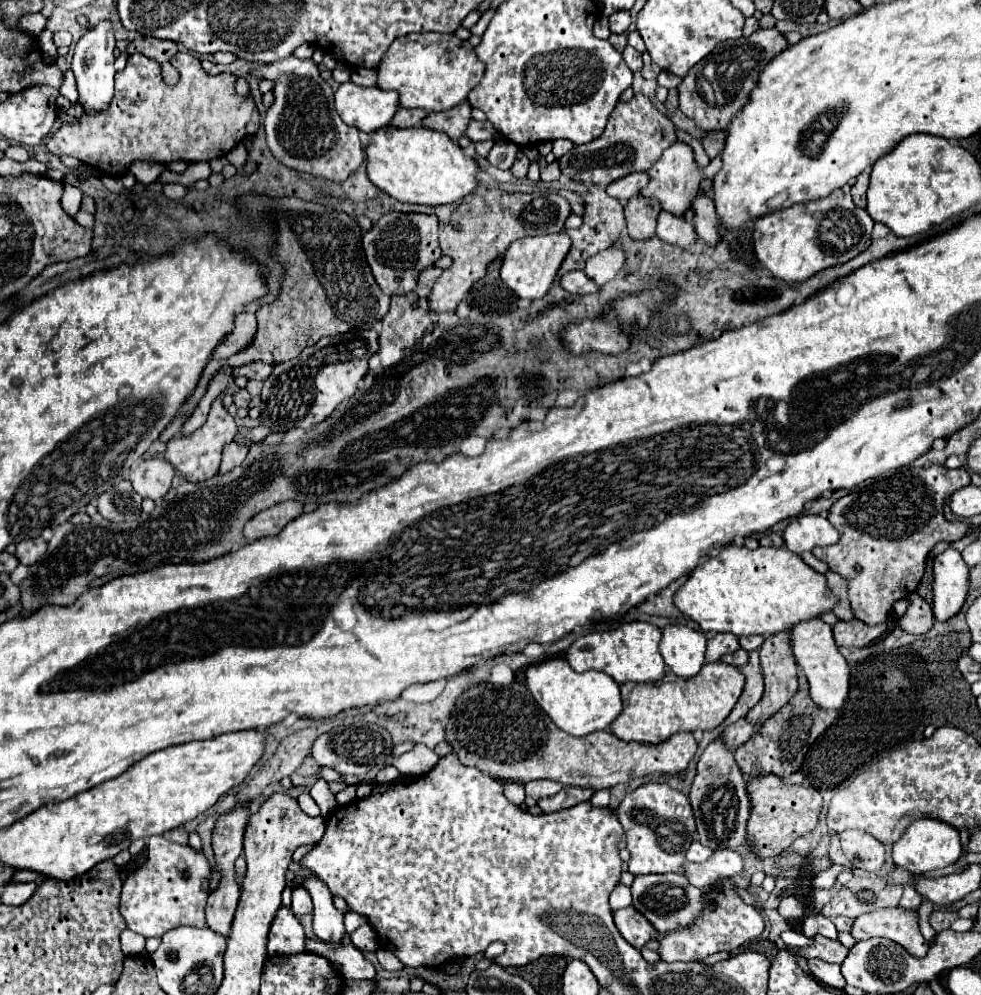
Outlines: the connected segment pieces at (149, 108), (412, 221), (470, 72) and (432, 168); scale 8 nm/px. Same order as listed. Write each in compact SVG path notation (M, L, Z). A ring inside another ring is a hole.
M135 53L127 59L127 67L115 75L115 97L109 109L97 115L83 115L79 125L61 125L59 131L49 139L47 149L61 157L71 155L89 167L105 173L105 175L125 175L133 161L157 161L157 163L173 163L173 161L211 161L217 157L225 157L237 143L241 143L247 135L255 135L259 129L259 113L255 101L251 97L239 97L235 93L237 77L229 71L219 75L209 75L203 71L201 61L191 53L177 53L171 59L171 65L179 71L177 85L167 85L161 77L161 67L157 61Z
M387 213L383 215L365 235L363 235L363 251L367 263L373 271L375 281L387 295L405 295L411 293L417 285L417 277L423 269L433 267L441 257L439 241L439 221L433 215L419 213Z
M411 33L391 43L385 59L379 61L379 67L375 71L377 71L377 85L383 91L399 93L399 107L425 109L431 113L431 111L447 111L451 107L457 107L461 101L465 101L469 91L481 81L485 65L479 61L469 41L461 41L459 37L445 33Z
M383 127L373 133L367 145L367 175L389 197L403 203L419 205L447 205L471 195L477 181L479 165L467 157L463 149L447 135L425 127L395 129Z

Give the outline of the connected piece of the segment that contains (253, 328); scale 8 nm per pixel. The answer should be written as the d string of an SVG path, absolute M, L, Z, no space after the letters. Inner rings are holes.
M239 313L235 317L235 329L231 331L231 335L219 343L219 347L215 347L213 357L211 359L225 359L231 357L233 353L237 353L241 347L249 345L253 341L257 333L257 321L255 321L255 313Z

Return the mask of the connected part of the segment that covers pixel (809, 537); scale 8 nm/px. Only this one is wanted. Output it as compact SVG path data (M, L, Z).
M803 515L803 517L795 517L785 533L785 547L797 555L801 555L803 551L811 551L813 547L821 547L821 545L833 545L839 541L839 533L837 529L821 515Z

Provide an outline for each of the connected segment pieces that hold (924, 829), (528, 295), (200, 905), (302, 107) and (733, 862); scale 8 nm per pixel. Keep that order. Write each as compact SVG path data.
M921 817L913 821L907 831L901 835L901 839L893 845L893 861L895 865L901 865L913 873L929 873L933 869L945 869L961 857L961 841L959 831L955 831L949 823L943 823L941 819Z
M567 233L541 235L541 237L535 235L535 237L523 237L519 241L513 241L507 253L503 255L503 265L501 265L503 283L523 299L531 299L531 301L541 299L549 291L569 247L571 247L571 239Z
M153 835L147 841L147 861L131 871L123 881L121 891L121 915L127 921L127 927L143 937L161 937L163 933L191 925L205 929L205 903L209 897L211 865L201 851L195 851L189 845L179 845Z
M289 55L269 65L249 71L253 77L273 81L275 101L265 113L265 139L273 157L295 171L309 173L317 179L343 183L365 161L359 131L341 121L333 103L333 89L325 83L313 59Z
M719 849L719 851L713 853L711 859L707 859L701 865L687 863L685 871L687 871L687 879L693 885L707 891L719 879L731 879L735 875L741 875L743 873L743 863L741 863L741 855L737 851Z

